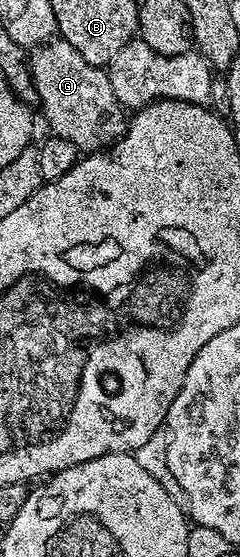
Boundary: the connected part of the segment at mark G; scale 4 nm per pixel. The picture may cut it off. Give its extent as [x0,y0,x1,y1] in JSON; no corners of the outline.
[28,40,127,152]

